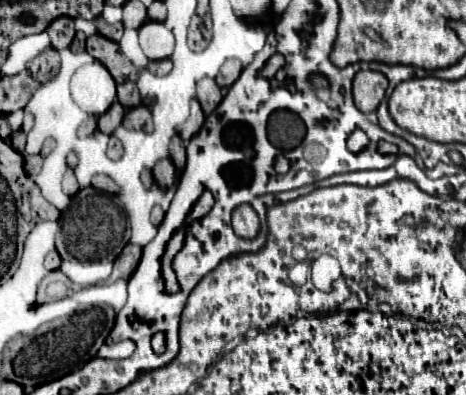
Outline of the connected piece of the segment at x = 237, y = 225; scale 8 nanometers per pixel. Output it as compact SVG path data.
M242 205L232 213L234 233L242 239L254 239L260 231L260 219L250 205Z

